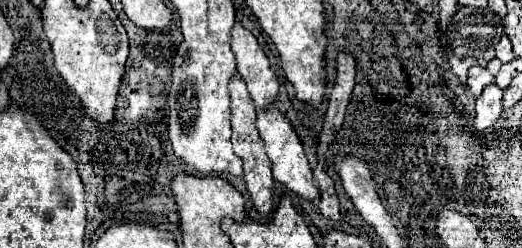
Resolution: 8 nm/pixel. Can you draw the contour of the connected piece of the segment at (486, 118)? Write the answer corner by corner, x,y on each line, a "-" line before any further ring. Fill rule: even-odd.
490,84
484,88
484,92
474,102
474,130
484,132
486,128
494,126
504,112
500,106
502,90
496,84

